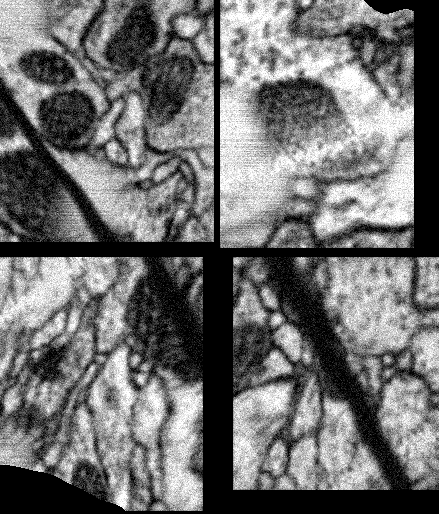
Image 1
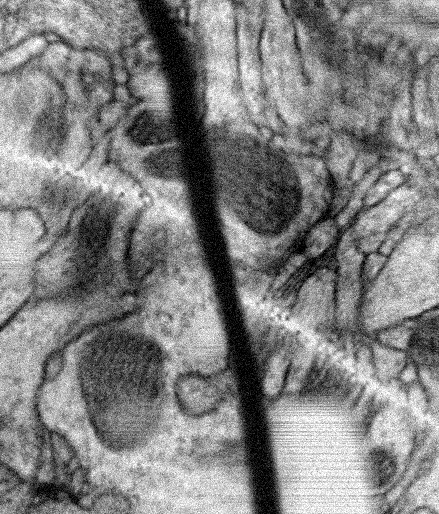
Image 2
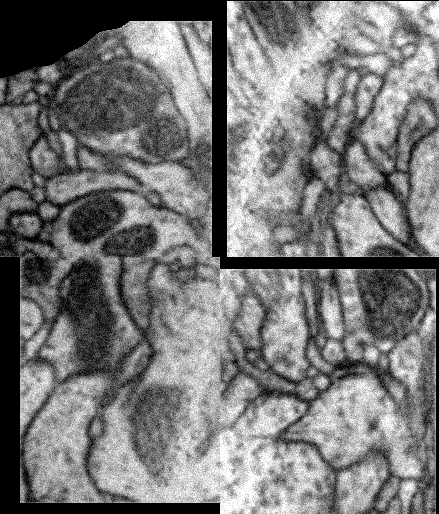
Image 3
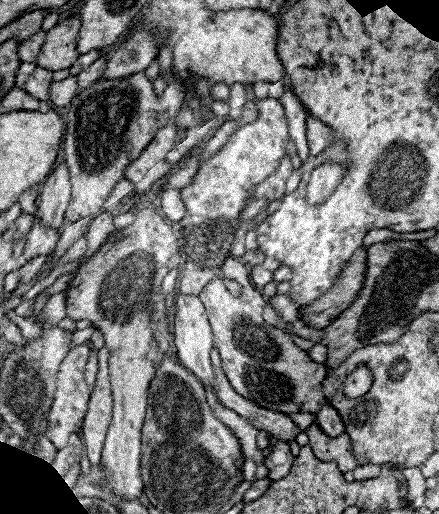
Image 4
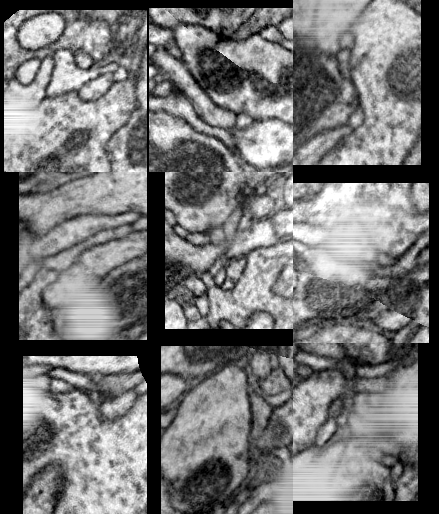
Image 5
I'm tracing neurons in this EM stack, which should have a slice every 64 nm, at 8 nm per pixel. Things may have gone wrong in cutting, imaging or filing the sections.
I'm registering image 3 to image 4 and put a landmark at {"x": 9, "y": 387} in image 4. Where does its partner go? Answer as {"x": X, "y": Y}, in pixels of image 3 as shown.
{"x": 293, "y": 21}

